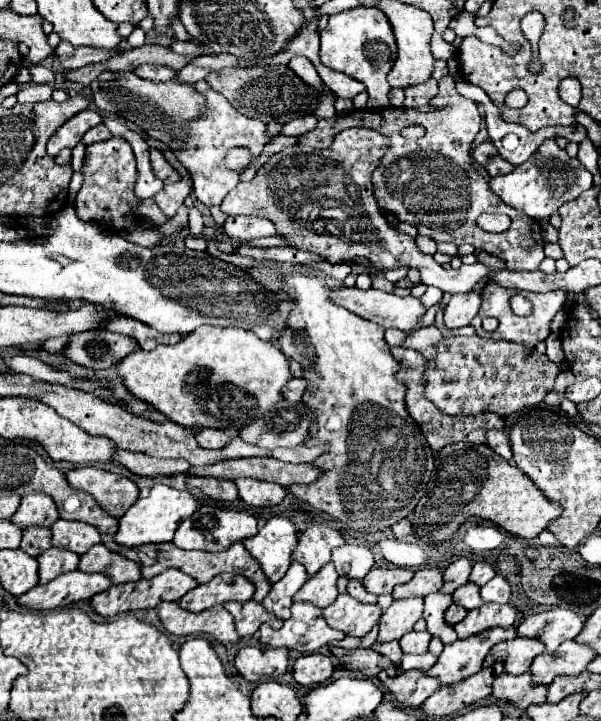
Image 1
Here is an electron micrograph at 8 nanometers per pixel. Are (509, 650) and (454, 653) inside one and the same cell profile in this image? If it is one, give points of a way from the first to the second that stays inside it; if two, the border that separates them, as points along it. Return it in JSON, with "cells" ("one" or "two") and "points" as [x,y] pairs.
{"cells":"two","points":[[482,668],[485,658],[489,655],[491,648],[495,644],[498,644],[499,642],[504,642],[505,640],[512,640],[516,637]]}

